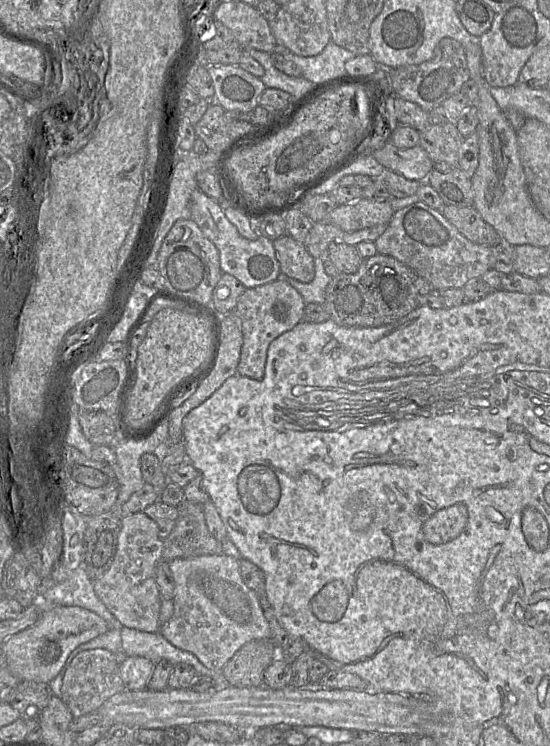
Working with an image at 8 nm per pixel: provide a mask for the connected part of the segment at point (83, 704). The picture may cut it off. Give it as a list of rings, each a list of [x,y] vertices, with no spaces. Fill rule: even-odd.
[[[102,648],[84,650],[77,654],[64,672],[60,698],[74,718],[97,710],[107,699],[121,692],[124,684],[120,678],[118,655]]]

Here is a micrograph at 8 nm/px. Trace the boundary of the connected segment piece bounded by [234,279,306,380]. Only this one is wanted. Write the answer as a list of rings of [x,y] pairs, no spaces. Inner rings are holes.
[[[280,279],[254,288],[247,288],[243,292],[234,309],[234,314],[241,321],[243,334],[243,344],[237,366],[239,375],[256,380],[263,378],[270,343],[303,321],[305,305],[301,294],[289,283]]]

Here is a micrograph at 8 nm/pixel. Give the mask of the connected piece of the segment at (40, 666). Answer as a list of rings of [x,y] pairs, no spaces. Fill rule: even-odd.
[[[52,606],[44,609],[33,625],[8,637],[1,647],[11,673],[20,681],[48,684],[59,674],[75,648],[107,630],[105,620],[90,610],[78,606]]]

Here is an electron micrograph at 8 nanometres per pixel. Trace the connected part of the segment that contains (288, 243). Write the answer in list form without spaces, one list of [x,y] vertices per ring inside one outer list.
[[[285,234],[273,241],[280,272],[302,283],[310,283],[315,276],[314,258],[303,243]]]

